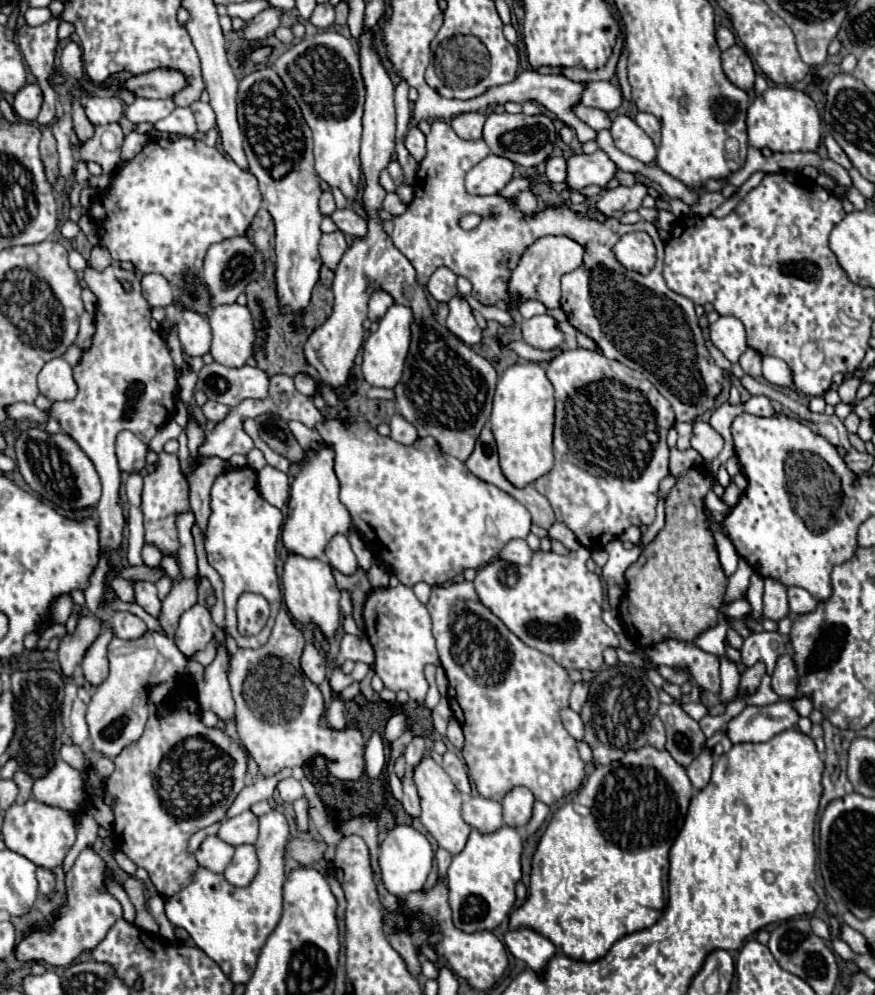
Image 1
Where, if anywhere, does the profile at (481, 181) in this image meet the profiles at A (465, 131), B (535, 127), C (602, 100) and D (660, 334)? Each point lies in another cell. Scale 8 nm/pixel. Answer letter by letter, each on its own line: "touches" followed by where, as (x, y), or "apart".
A: apart
B: touches (506, 158)
C: apart
D: touches (469, 170)

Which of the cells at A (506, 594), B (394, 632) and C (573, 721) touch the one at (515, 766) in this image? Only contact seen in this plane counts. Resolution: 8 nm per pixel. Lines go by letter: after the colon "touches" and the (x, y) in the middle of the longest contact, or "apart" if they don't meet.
A: touches (513, 632)
B: touches (432, 633)
C: touches (564, 725)

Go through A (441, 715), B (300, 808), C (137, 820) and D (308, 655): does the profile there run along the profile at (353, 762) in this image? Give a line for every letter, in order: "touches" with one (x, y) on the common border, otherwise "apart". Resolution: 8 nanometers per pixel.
A: apart
B: apart
C: touches (243, 747)
D: touches (301, 668)

